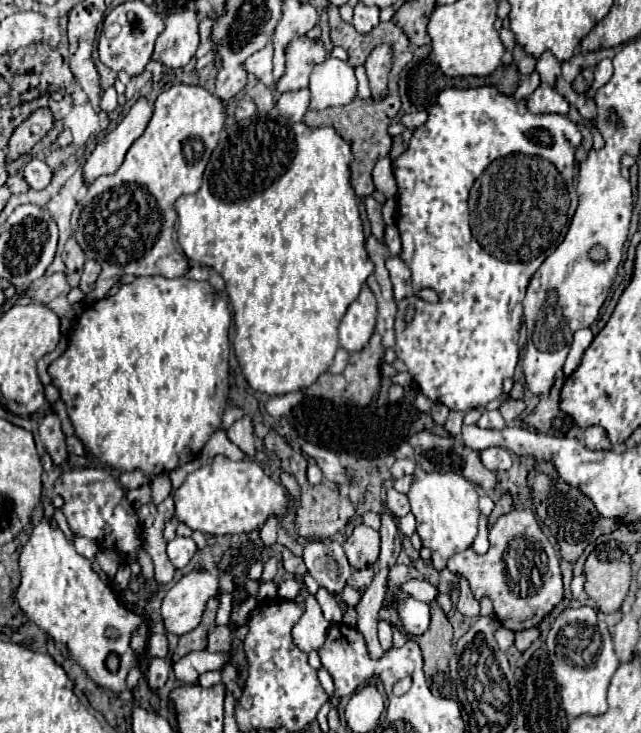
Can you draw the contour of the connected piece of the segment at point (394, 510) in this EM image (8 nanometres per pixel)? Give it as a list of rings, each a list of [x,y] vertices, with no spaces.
[[[395,488],[387,490],[387,502],[385,502],[387,510],[395,516],[395,518],[401,518],[405,514],[409,514],[409,500],[405,494],[397,492]]]

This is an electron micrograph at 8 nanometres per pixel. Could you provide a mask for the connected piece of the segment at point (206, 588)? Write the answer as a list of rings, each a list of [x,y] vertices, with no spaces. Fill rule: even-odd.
[[[195,568],[185,574],[163,598],[161,616],[167,632],[183,636],[195,630],[201,622],[209,598],[219,594],[219,580],[205,568]]]

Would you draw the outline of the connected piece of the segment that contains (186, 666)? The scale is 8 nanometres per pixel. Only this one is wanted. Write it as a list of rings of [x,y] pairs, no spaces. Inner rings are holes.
[[[207,650],[189,652],[179,662],[173,664],[173,672],[181,684],[193,686],[197,684],[201,674],[211,672],[211,670],[223,670],[227,662],[229,662],[229,654],[211,654]]]

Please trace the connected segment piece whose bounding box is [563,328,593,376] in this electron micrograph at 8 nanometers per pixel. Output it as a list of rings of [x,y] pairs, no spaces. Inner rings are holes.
[[[583,328],[583,330],[577,330],[577,332],[575,332],[575,338],[573,338],[573,344],[571,344],[567,362],[565,362],[565,366],[563,366],[565,376],[571,376],[571,374],[579,368],[581,358],[583,358],[583,354],[585,354],[585,350],[589,348],[591,340],[593,340],[593,334],[591,334],[589,328]]]

